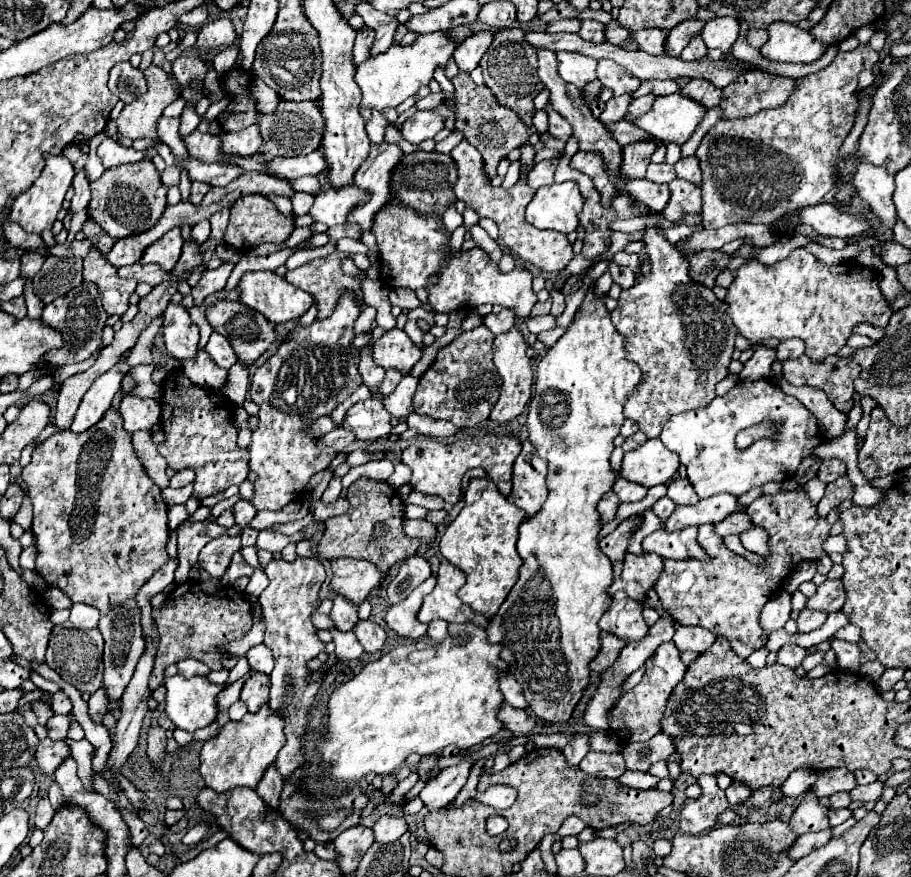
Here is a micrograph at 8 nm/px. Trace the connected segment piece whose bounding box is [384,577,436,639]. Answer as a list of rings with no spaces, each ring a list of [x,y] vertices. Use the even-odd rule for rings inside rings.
[[[428,577],[404,601],[392,605],[384,619],[386,625],[398,635],[408,637],[408,639],[420,639],[422,635],[426,635],[426,625],[416,619],[416,613],[422,605],[422,599],[434,589],[434,585],[436,585],[436,577]]]

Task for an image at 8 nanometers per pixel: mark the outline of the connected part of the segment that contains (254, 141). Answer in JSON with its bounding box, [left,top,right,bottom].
[220,125,262,155]

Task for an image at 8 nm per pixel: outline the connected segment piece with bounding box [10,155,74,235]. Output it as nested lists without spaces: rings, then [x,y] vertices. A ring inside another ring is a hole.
[[[44,155],[44,169],[40,173],[40,177],[32,183],[32,187],[24,193],[20,193],[16,199],[14,199],[14,205],[12,205],[12,213],[10,217],[20,223],[20,227],[28,233],[42,233],[44,229],[50,229],[52,223],[56,221],[56,215],[58,211],[62,209],[62,203],[64,203],[64,195],[66,191],[72,187],[72,179],[74,179],[74,169],[72,169],[72,163],[68,161],[68,157],[64,155]]]

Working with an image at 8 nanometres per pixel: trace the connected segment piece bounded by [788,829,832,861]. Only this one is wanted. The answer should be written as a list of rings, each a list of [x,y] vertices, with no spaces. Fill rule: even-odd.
[[[824,829],[824,831],[816,831],[816,833],[808,833],[808,835],[800,835],[796,839],[796,843],[792,845],[792,849],[788,849],[788,857],[792,859],[802,859],[804,855],[812,853],[814,849],[818,849],[820,845],[828,843],[832,839],[832,829]]]

